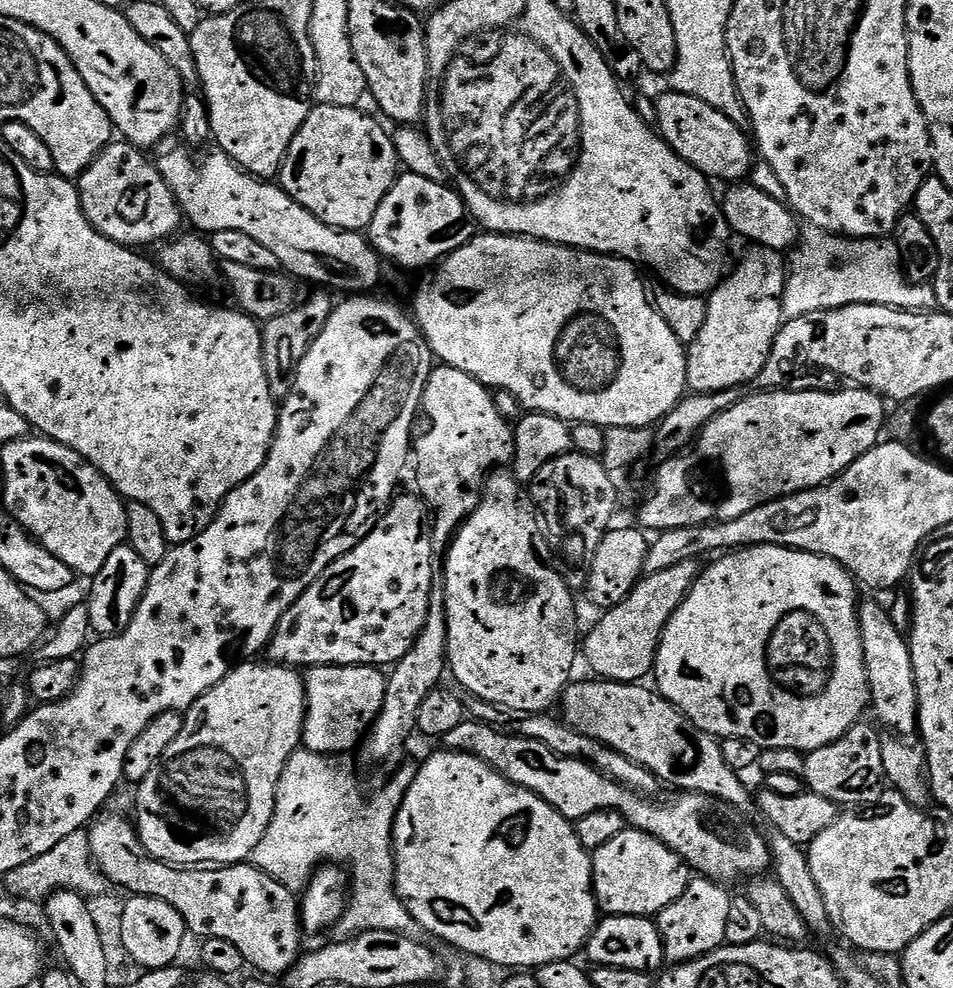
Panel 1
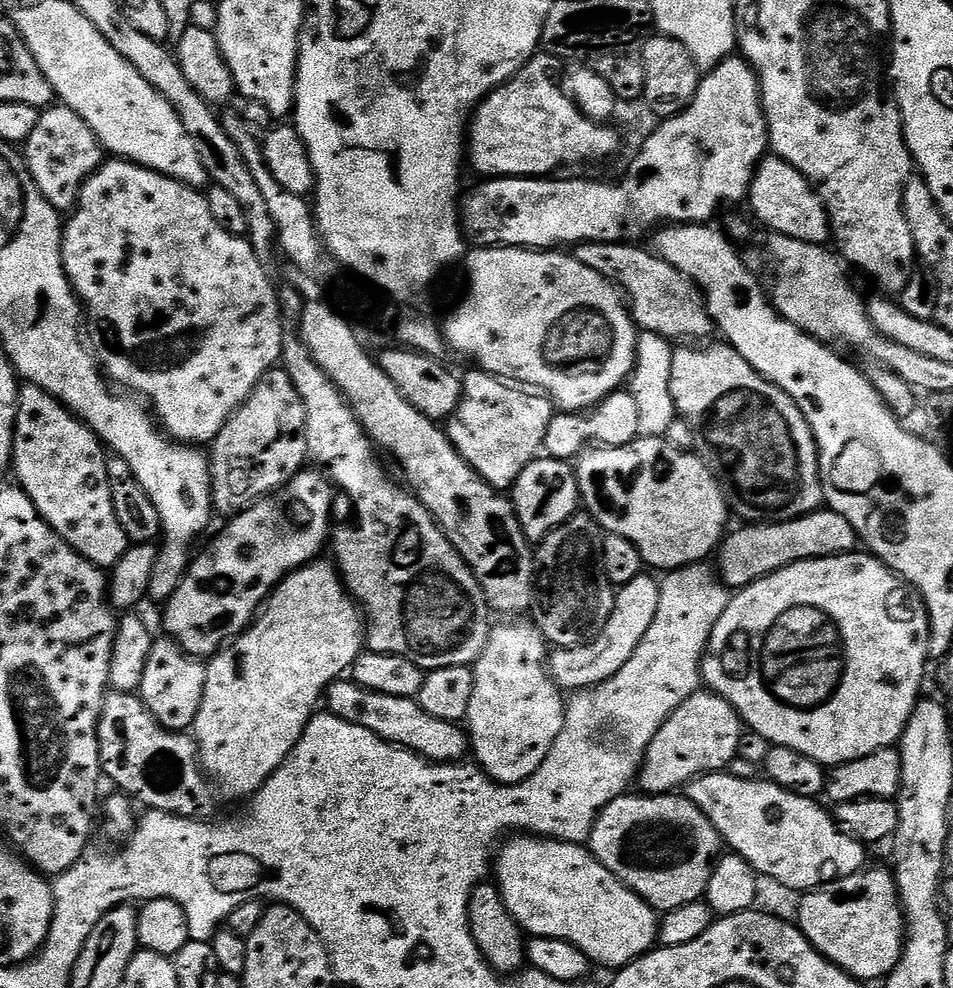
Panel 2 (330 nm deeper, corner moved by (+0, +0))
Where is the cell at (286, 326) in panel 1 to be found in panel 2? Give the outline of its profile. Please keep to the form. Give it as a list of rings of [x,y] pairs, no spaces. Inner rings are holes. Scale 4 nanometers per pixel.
[[[277,366],[259,380],[244,405],[211,441],[212,502],[217,513],[231,518],[257,500],[273,495],[294,479],[309,459],[306,406],[290,374]]]

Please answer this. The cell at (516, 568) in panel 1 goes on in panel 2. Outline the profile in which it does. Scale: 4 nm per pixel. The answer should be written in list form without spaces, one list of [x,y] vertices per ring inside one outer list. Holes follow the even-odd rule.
[[[500,622],[488,635],[486,650],[476,659],[474,694],[466,717],[475,763],[500,784],[517,784],[534,774],[554,738],[562,734],[566,696],[548,671],[549,645],[535,623]]]

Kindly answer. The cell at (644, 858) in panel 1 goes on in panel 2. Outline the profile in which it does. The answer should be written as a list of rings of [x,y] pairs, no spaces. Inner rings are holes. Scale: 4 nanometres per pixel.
[[[684,794],[632,795],[620,796],[600,812],[590,841],[592,855],[657,913],[704,900],[712,868],[722,852],[720,835],[710,818]]]

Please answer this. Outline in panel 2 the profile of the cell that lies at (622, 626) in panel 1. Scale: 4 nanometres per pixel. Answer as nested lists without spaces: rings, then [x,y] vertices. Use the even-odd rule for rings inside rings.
[[[817,510],[777,524],[748,522],[745,528],[731,532],[723,537],[718,548],[718,557],[720,556],[718,576],[732,590],[742,589],[747,584],[761,580],[763,576],[769,576],[772,572],[782,570],[791,564],[827,556],[841,556],[847,552],[855,552],[858,548],[854,526],[850,526],[850,522],[842,518],[842,514],[831,510]]]

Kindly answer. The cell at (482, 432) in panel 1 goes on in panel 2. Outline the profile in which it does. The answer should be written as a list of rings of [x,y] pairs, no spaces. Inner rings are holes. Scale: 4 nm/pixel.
[[[475,371],[468,377],[466,375],[463,377],[460,405],[446,424],[448,439],[462,454],[462,458],[466,458],[466,462],[475,467],[480,477],[487,480],[493,488],[508,490],[520,477],[522,470],[526,470],[526,466],[530,466],[530,462],[541,455],[545,447],[547,428],[554,415],[554,405],[543,394],[513,386],[503,379],[490,375],[489,372]]]

